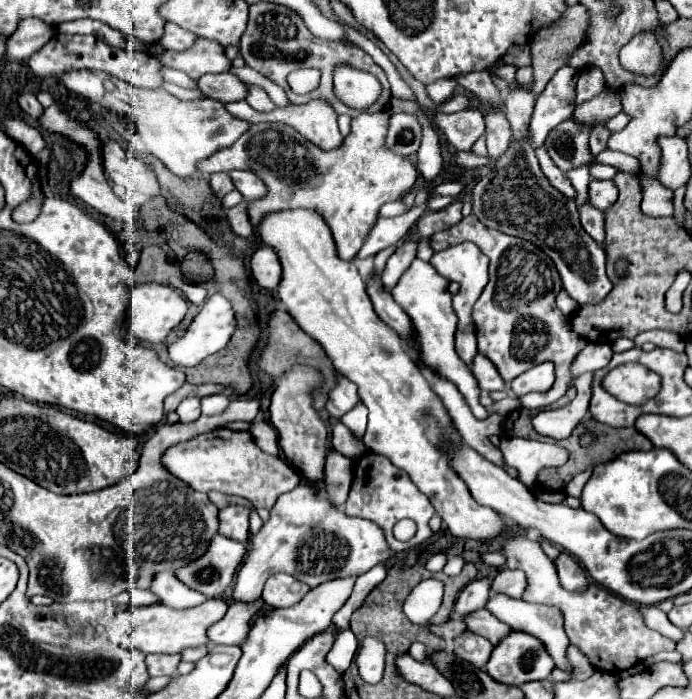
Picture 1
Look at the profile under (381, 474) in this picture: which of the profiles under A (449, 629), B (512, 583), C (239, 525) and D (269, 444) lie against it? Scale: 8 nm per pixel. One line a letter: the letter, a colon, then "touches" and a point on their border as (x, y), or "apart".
A: apart
B: apart
C: apart
D: apart

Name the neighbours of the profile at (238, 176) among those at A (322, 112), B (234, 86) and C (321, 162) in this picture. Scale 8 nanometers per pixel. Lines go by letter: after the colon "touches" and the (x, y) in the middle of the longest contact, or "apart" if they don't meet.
A: apart
B: apart
C: touches (258, 176)

